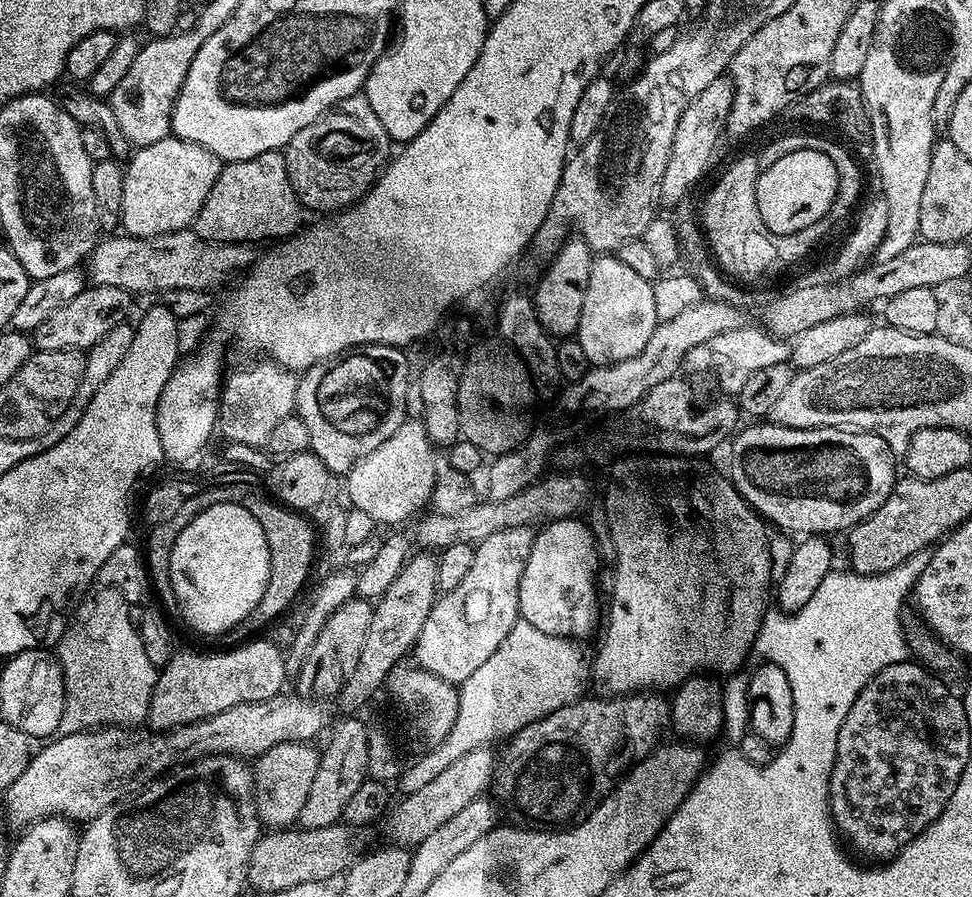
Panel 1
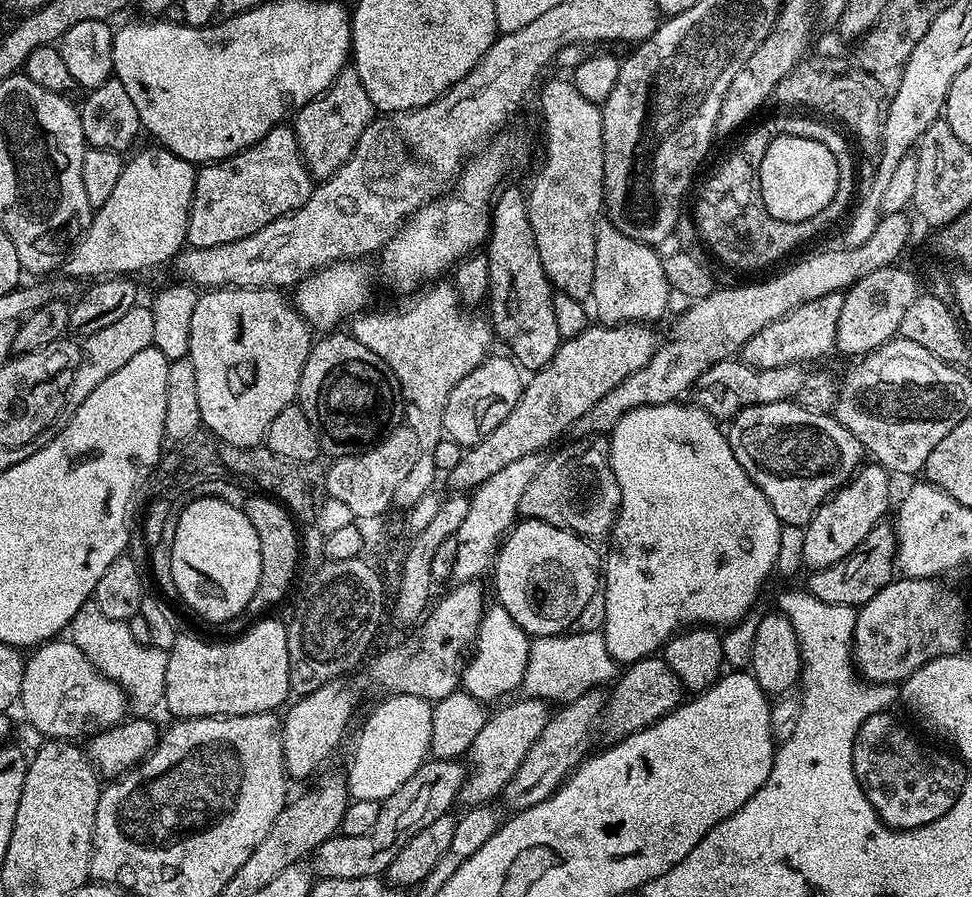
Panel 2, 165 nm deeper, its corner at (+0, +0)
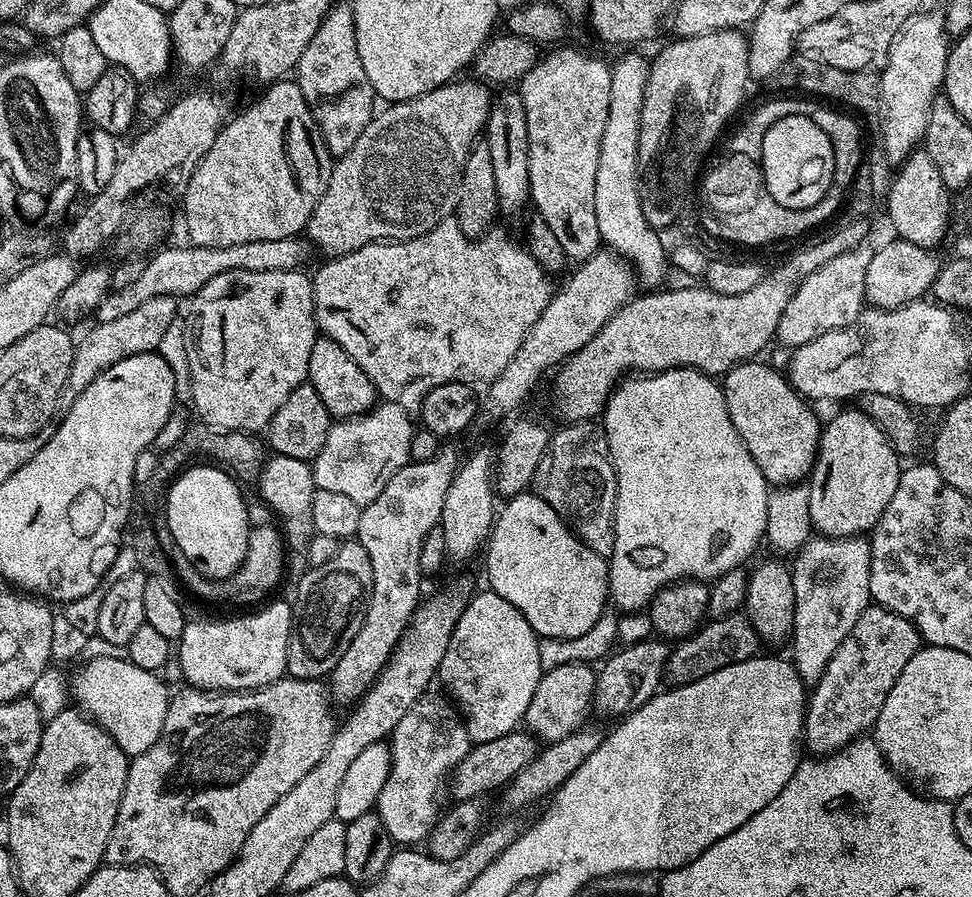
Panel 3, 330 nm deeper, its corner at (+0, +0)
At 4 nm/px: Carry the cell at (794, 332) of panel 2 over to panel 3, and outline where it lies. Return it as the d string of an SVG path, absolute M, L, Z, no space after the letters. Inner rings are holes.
M868 246L851 248L838 254L838 258L830 258L826 266L818 266L814 274L797 286L790 302L786 302L786 310L782 310L782 318L778 322L776 340L795 350L806 342L814 342L814 338L822 338L822 334L830 334L830 330L850 326L850 322L854 322L866 307L866 270L870 270L872 253L873 249Z

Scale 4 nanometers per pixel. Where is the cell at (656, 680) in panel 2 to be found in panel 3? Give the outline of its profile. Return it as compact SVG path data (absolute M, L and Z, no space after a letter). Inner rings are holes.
M737 614L717 620L709 619L699 631L675 645L668 655L664 675L672 686L698 682L698 678L706 678L706 674L714 674L714 670L726 670L726 666L746 662L757 655L761 648L760 635L754 626L750 626L747 616Z

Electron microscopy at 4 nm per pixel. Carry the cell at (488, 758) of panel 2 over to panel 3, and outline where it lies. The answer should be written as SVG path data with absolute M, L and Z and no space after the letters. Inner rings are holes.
M573 663L545 671L524 714L523 727L545 745L558 742L585 727L587 720L584 719L594 708L596 675L591 663Z

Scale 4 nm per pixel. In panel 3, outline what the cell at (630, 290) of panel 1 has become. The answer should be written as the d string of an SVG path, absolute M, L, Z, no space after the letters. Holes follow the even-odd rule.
M628 50L611 65L610 78L610 114L606 114L606 130L602 130L602 150L598 154L598 175L594 178L594 214L598 217L598 234L601 241L617 256L632 266L635 279L645 289L656 290L665 283L665 276L670 267L670 256L664 252L664 244L660 241L661 233L646 222L646 214L642 214L640 201L640 177L638 176L638 130L642 114L642 98L648 81L649 61L639 56L639 51Z

